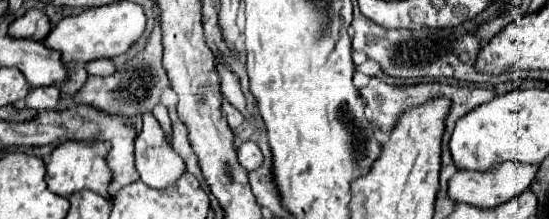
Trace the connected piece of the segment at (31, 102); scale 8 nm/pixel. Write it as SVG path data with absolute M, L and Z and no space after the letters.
M49 85L49 87L37 87L31 89L31 93L25 99L29 109L35 111L45 111L45 109L55 109L59 103L59 87Z

